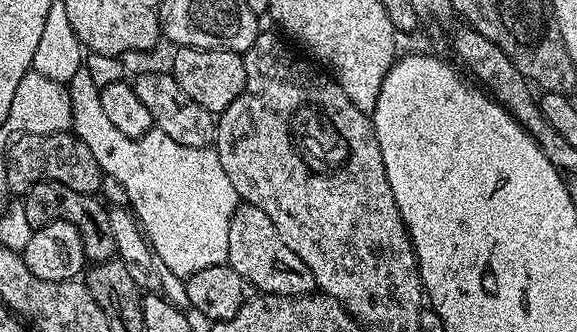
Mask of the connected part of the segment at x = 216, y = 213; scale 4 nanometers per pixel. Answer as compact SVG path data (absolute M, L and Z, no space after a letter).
M82 66L67 82L73 114L71 131L91 149L92 156L101 166L102 172L108 178L121 182L129 198L128 206L136 216L156 258L163 265L167 265L171 273L182 277L193 275L197 270L207 269L208 266L224 264L229 257L229 230L233 214L239 206L239 196L235 185L231 185L231 177L223 173L223 165L216 150L179 145L171 141L167 133L156 129L138 139L119 133L119 129L111 125L107 113L103 113L101 92L98 84L93 84L93 75L88 69L88 66Z

